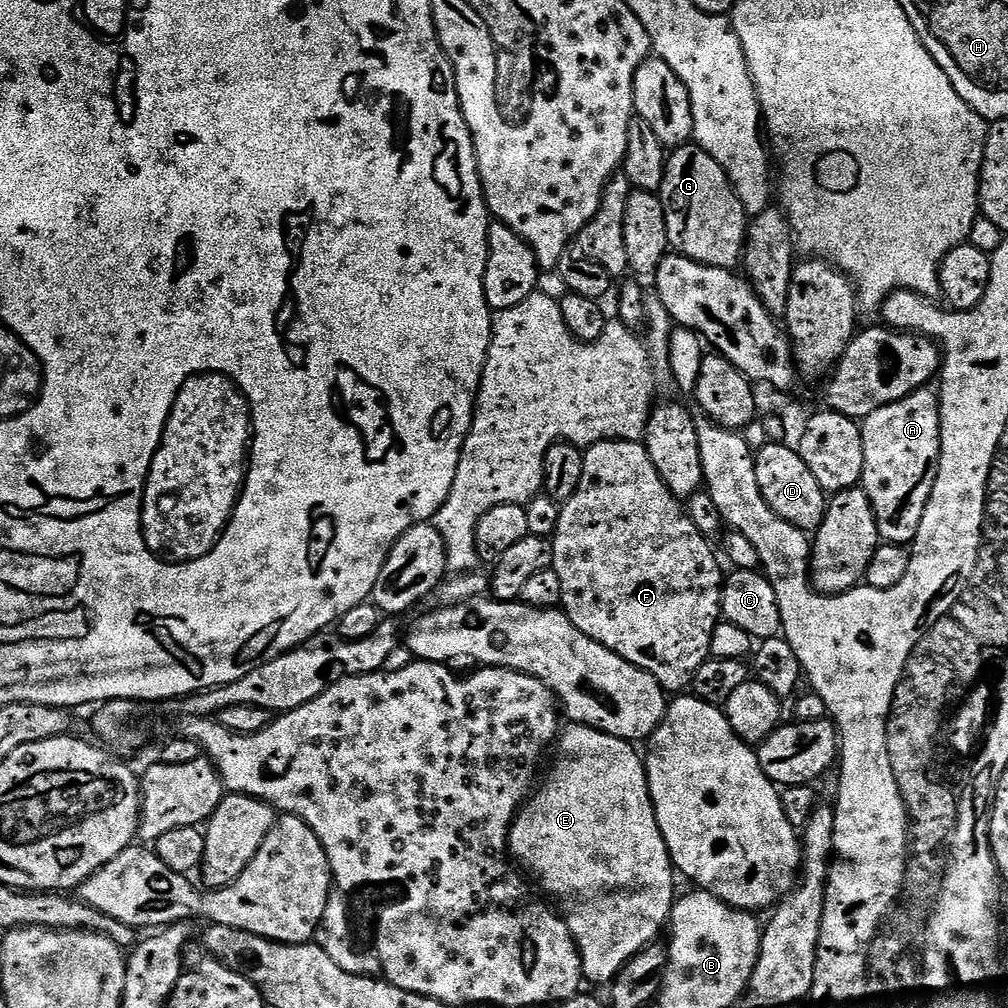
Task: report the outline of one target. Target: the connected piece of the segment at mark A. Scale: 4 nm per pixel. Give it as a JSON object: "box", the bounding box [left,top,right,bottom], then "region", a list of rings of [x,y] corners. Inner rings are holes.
{"box":[860,387,940,545],"region":[[[931,387],[919,388],[917,392],[912,392],[906,398],[898,402],[890,402],[886,406],[874,409],[869,416],[865,416],[860,429],[862,434],[862,450],[864,451],[864,469],[862,470],[862,487],[864,493],[870,498],[870,506],[874,510],[874,518],[878,522],[878,534],[881,541],[890,544],[911,545],[918,534],[918,526],[922,526],[922,514],[926,514],[926,502],[930,502],[930,494],[934,490],[936,481],[936,471],[940,465],[940,398]]]}

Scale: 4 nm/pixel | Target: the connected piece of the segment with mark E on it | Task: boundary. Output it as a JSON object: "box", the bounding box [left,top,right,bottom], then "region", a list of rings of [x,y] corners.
{"box":[508,723,678,986],"region":[[[569,723],[559,733],[558,743],[554,748],[556,761],[553,762],[552,769],[549,770],[548,777],[544,780],[544,785],[541,788],[539,785],[531,793],[530,799],[517,812],[515,820],[512,821],[512,828],[508,831],[508,846],[515,863],[533,881],[536,879],[556,899],[557,905],[555,904],[555,907],[558,909],[559,915],[566,922],[570,934],[576,939],[576,948],[580,952],[580,961],[584,967],[584,980],[588,982],[593,980],[594,983],[604,984],[604,986],[611,985],[619,972],[628,965],[630,958],[634,958],[646,945],[653,943],[659,937],[656,935],[663,928],[665,931],[666,925],[669,923],[672,915],[672,906],[678,899],[678,891],[676,892],[676,880],[678,881],[678,876],[674,871],[672,855],[668,853],[666,842],[662,838],[662,830],[658,826],[658,818],[652,805],[652,795],[648,789],[646,764],[642,759],[641,753],[639,756],[632,748],[635,747],[629,741],[622,738],[614,738],[610,734],[606,734],[603,730],[588,728],[585,724]]]}

